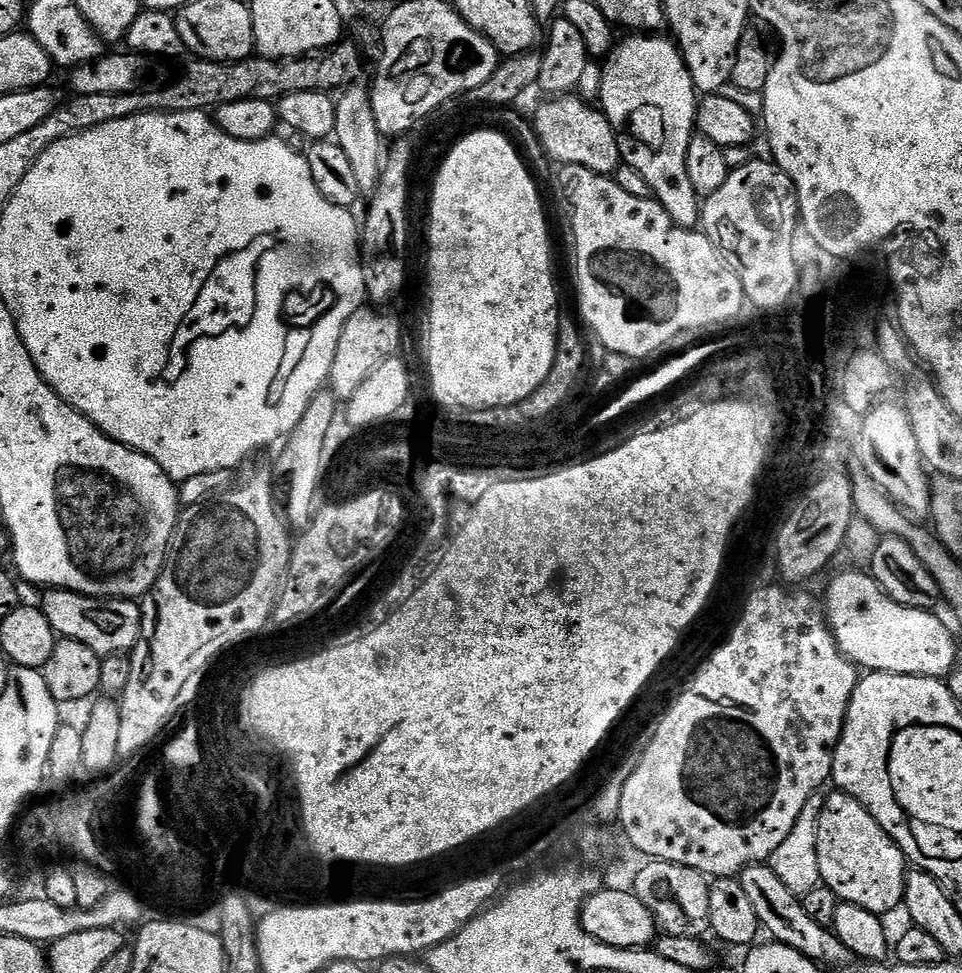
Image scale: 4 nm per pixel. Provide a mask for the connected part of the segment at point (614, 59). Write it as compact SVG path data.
M630 34L615 45L600 80L601 111L611 123L619 142L621 159L646 179L652 196L659 201L671 220L683 228L695 229L700 221L700 197L686 171L686 152L695 133L699 99L679 47L656 34Z

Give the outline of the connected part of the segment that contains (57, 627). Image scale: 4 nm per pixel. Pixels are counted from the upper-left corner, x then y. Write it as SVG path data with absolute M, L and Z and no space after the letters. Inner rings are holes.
M53 588L43 594L45 596L42 611L52 624L52 629L56 631L57 637L82 642L82 646L90 646L90 650L94 650L101 658L131 653L131 648L140 640L142 608L135 600L109 600L98 596L83 596L65 588Z

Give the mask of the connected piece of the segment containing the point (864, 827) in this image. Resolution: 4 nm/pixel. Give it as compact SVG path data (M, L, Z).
M832 790L832 793L827 793L824 808L820 811L820 818L818 820L818 870L820 871L823 887L834 890L836 897L843 903L862 906L862 910L873 912L875 916L884 918L887 917L887 912L892 912L895 908L899 909L903 905L904 887L906 886L906 878L910 868L906 863L906 857L902 849L892 841L890 834L886 834L886 830L882 830L882 826L878 826L878 822L870 814L870 810L866 810L866 806L862 806L862 802L858 802L853 796L848 796L845 792L839 790Z

